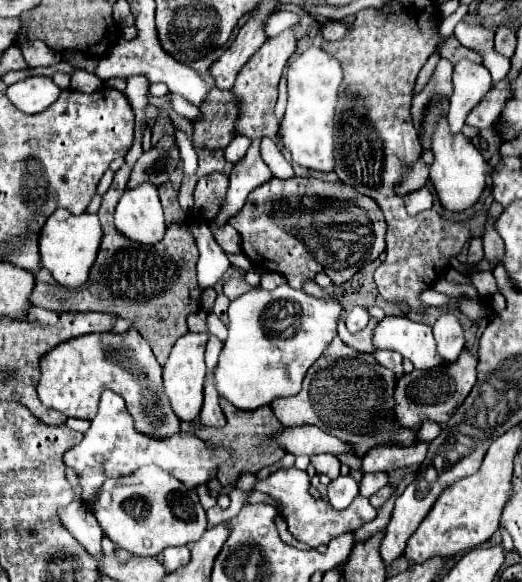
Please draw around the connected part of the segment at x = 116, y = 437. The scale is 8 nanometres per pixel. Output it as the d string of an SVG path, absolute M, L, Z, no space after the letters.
M106 390L100 396L98 414L90 422L88 432L84 434L80 444L76 444L74 448L70 448L70 452L66 452L64 464L76 472L76 476L80 480L80 488L82 488L82 502L86 502L92 508L96 494L100 492L102 484L108 478L128 476L128 474L136 472L140 466L156 464L156 466L164 468L166 472L170 472L186 488L196 488L200 484L206 484L208 478L218 470L218 466L222 462L226 462L230 456L232 456L230 450L210 448L194 434L180 432L178 436L156 440L152 436L136 432L134 424L132 424L132 416L126 412L122 396Z

